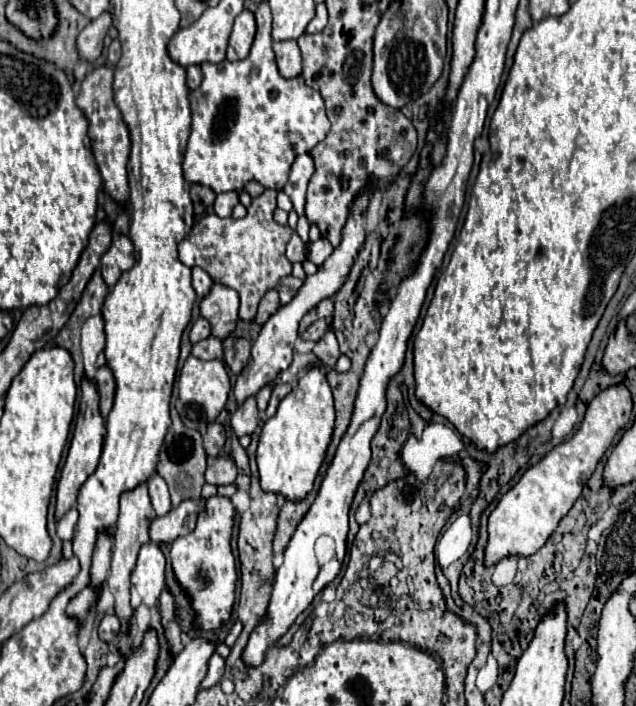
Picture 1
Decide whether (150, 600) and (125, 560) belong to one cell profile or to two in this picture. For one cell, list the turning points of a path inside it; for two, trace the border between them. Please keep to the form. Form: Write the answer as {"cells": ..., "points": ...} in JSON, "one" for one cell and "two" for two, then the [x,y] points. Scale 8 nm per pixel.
{"cells":"two","points":[[134,609],[130,603],[131,572],[135,569],[138,553],[141,549],[141,546],[151,541]]}

